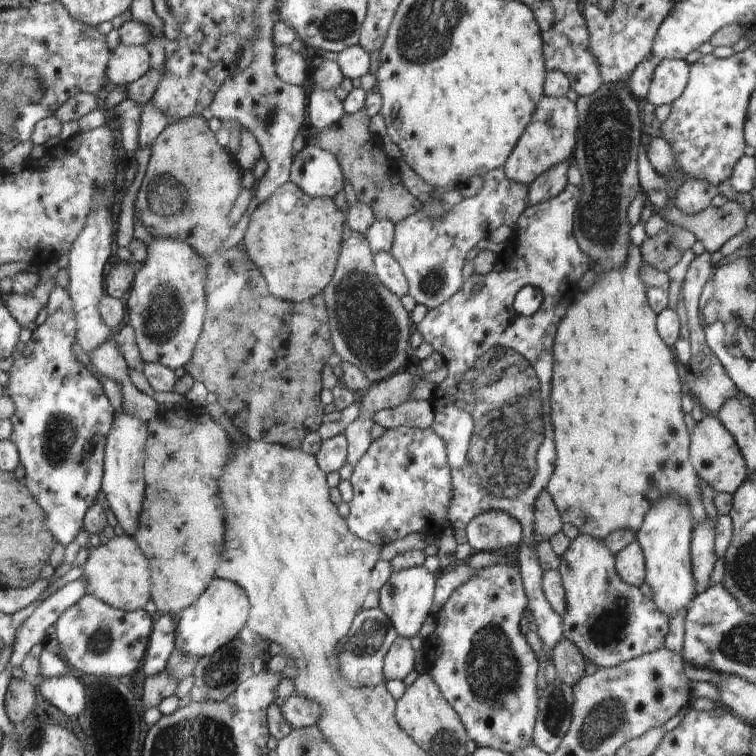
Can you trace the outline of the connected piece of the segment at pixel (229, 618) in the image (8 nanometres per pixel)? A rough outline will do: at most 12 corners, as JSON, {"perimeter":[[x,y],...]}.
{"perimeter":[[216,577],[176,613],[177,650],[208,657],[248,618],[238,584]]}

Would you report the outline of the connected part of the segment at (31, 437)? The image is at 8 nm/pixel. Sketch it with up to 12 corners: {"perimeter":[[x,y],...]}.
{"perimeter":[[70,290],[15,360],[12,440],[67,547],[117,415],[74,352]]}

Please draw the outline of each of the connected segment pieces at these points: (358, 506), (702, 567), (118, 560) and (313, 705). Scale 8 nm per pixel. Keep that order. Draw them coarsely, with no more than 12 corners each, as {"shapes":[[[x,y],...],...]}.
{"shapes":[[[399,426],[356,462],[348,526],[376,546],[442,532],[446,444]],[[706,517],[695,524],[691,542],[695,585],[708,583],[717,554],[715,526]],[[130,535],[95,544],[89,595],[124,611],[151,600],[150,560]],[[297,693],[282,700],[292,729],[314,726],[324,714],[318,702]]]}

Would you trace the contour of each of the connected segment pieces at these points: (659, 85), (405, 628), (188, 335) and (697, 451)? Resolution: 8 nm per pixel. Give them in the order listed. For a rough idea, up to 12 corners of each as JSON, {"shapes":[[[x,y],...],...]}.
{"shapes":[[[664,59],[646,102],[672,104],[687,88],[688,63]],[[424,565],[391,572],[379,607],[412,639],[434,606]],[[152,237],[128,318],[145,364],[172,371],[202,332],[206,264]],[[706,412],[692,424],[699,478],[738,492],[748,468],[734,435]]]}

